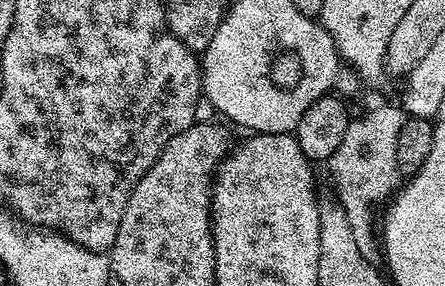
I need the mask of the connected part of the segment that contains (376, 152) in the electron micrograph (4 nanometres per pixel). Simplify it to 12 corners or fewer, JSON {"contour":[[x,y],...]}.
{"contour":[[398,105],[351,118],[328,161],[364,261],[384,256],[366,210],[399,186]]}

